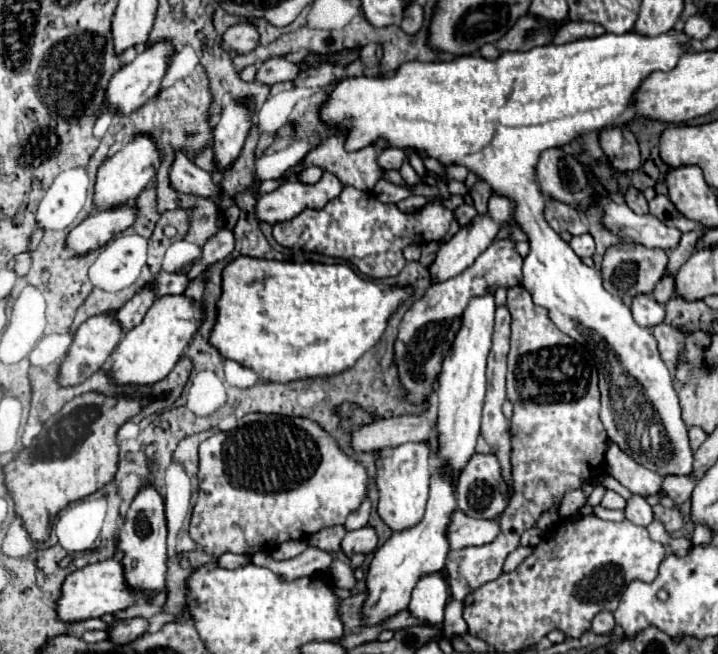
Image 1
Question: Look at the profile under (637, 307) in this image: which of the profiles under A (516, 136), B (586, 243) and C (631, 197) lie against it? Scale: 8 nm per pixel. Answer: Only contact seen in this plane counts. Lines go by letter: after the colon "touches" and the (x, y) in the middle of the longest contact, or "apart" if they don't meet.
A: touches (634, 318)
B: apart
C: apart

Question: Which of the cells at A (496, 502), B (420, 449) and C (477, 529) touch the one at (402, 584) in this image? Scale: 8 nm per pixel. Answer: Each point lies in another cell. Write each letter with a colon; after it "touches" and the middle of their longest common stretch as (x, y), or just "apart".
A: touches (456, 496)
B: touches (425, 506)
C: touches (446, 528)

